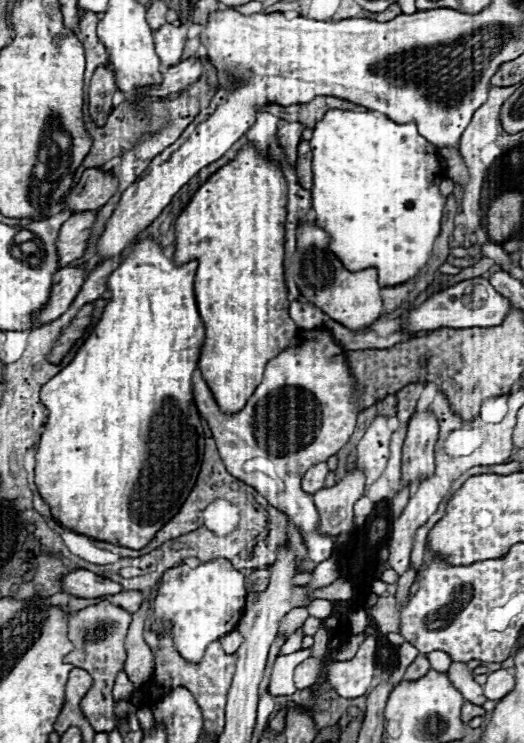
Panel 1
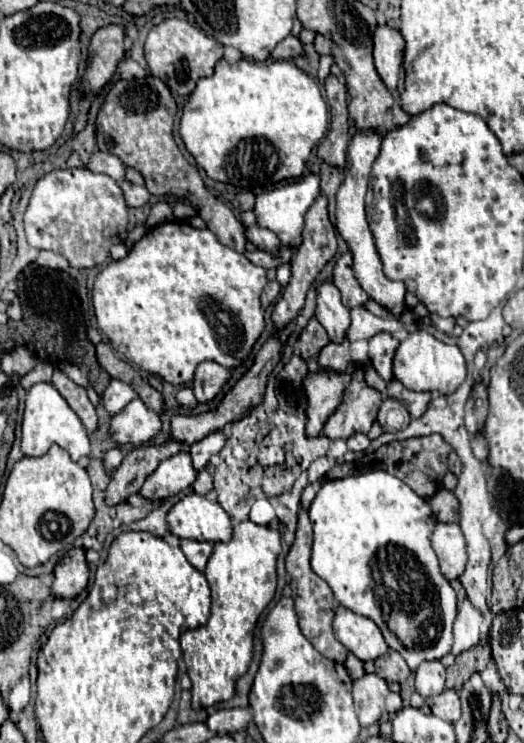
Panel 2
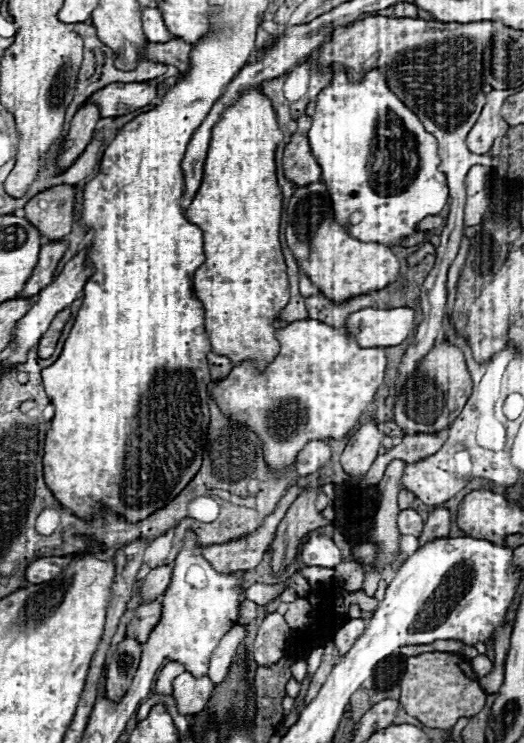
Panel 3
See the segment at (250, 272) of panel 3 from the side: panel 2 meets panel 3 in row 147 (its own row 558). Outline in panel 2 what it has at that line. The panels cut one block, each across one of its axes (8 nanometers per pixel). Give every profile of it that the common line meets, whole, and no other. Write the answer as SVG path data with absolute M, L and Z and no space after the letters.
M250 520L234 528L230 542L216 542L204 570L212 590L210 618L204 626L180 636L182 656L192 680L192 708L210 708L226 702L236 692L236 682L246 674L254 654L254 630L260 614L276 592L276 558L282 552L278 530L258 526Z

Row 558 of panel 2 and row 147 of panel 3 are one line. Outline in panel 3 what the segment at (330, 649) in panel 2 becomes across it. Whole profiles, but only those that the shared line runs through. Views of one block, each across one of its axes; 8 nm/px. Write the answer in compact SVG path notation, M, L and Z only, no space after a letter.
M306 114L298 118L298 130L292 134L290 144L284 150L284 174L298 186L306 186L322 178L322 170L308 146L310 122L312 118Z

